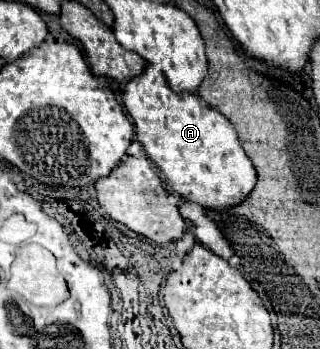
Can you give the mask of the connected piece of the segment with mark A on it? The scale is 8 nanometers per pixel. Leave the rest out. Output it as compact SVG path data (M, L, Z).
M149 64L141 76L129 80L123 88L123 104L133 120L137 140L143 144L147 156L157 164L161 180L183 200L201 204L207 210L223 210L229 206L241 204L257 182L255 168L241 148L235 126L217 110L201 108L197 94L175 94L163 76L153 64Z

